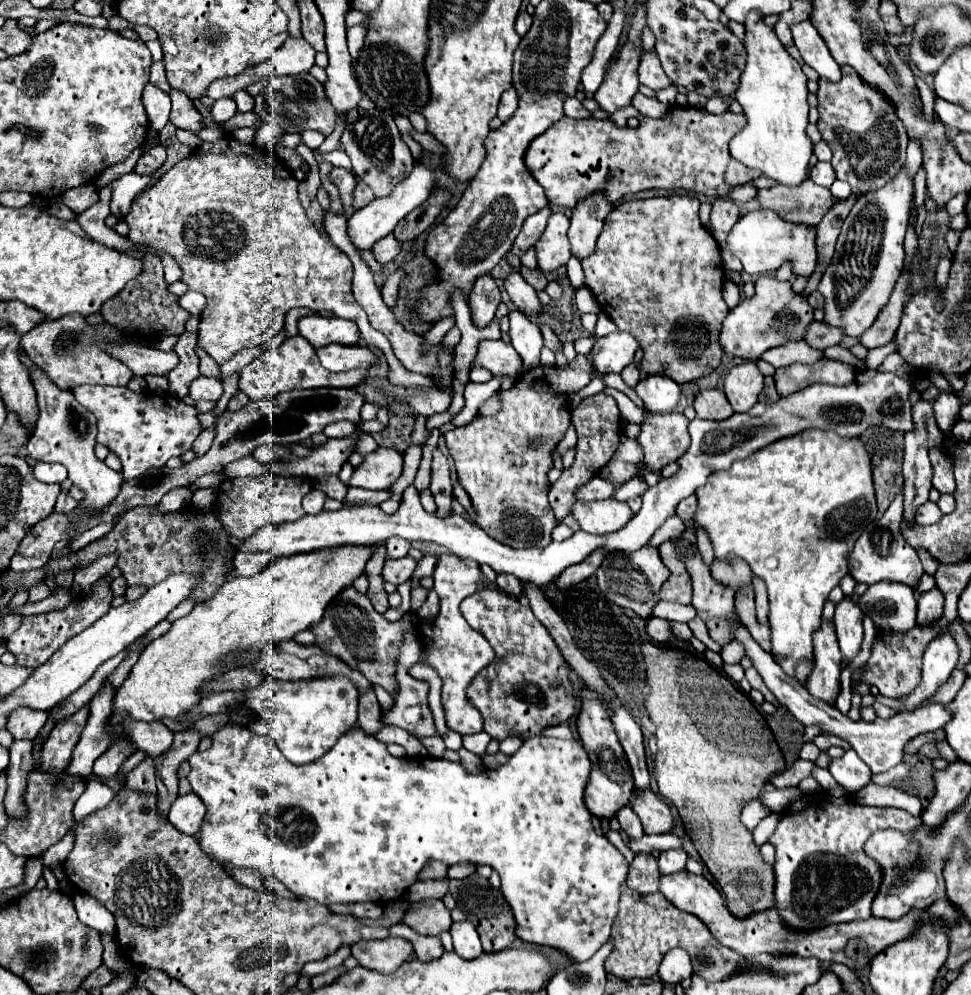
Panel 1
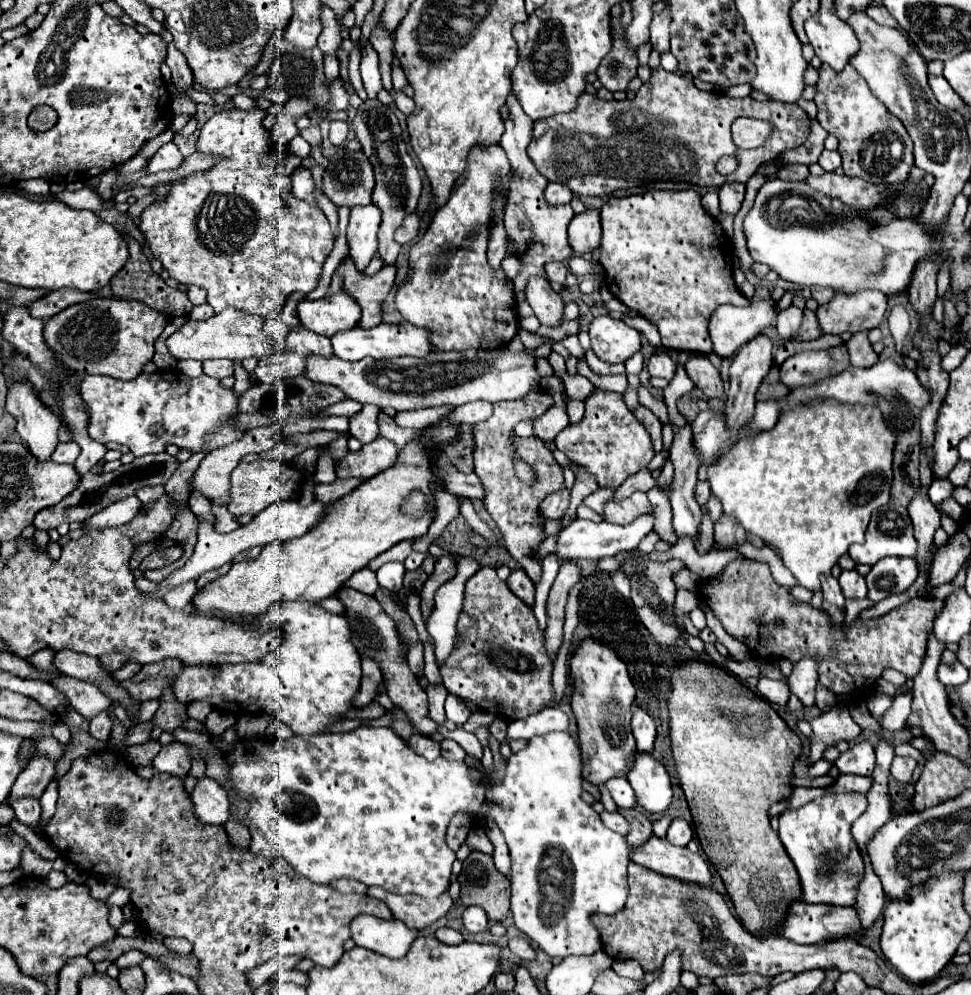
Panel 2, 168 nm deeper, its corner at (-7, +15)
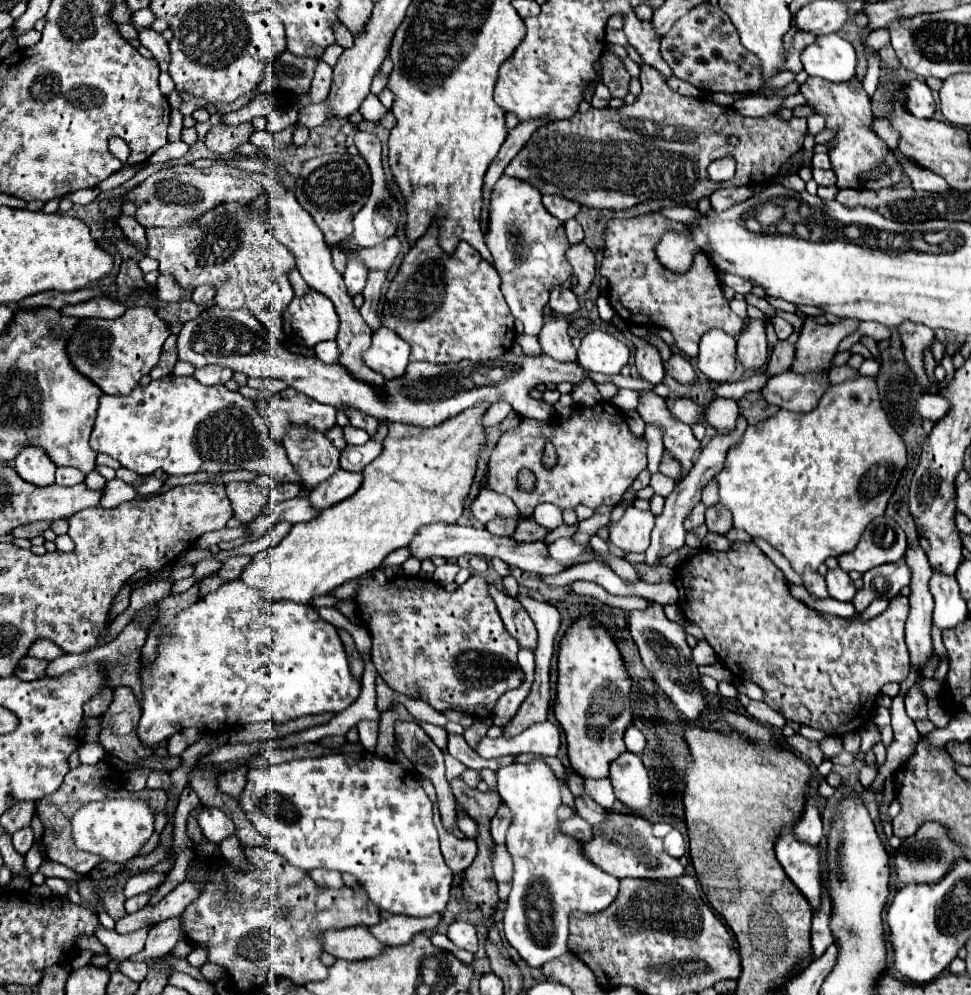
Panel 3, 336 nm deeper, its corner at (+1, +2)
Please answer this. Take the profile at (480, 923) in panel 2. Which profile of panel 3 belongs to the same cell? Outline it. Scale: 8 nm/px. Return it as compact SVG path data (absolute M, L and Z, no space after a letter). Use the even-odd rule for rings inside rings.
M457 920L449 926L449 932L447 932L447 938L467 950L467 952L477 952L477 934L475 934L475 926L471 922L463 922L463 920Z

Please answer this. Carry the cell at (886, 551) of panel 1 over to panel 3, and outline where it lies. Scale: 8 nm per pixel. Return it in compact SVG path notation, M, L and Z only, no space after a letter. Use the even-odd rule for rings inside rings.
M879 516L869 522L857 548L853 552L841 554L837 560L845 572L857 570L863 574L875 566L901 560L905 548L907 538L905 532L897 526L897 522L887 516Z

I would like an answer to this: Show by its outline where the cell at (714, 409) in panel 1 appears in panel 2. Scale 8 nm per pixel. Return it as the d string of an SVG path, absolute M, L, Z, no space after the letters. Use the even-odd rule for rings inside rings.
M693 355L685 363L685 369L689 379L703 391L705 397L723 397L723 381L707 355Z

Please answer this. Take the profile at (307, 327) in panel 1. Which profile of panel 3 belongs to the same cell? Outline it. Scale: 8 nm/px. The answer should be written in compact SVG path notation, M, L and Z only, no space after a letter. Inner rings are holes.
M311 290L303 298L293 298L285 310L283 332L287 342L315 348L325 340L335 340L339 330L339 318L333 302L317 290Z

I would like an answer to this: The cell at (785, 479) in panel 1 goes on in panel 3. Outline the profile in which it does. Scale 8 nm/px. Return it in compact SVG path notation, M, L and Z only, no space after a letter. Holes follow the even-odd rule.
M857 376L855 380L849 380L849 382L843 382L843 384L837 384L837 386L831 386L821 402L817 404L817 408L813 408L811 412L807 414L801 414L801 412L791 412L791 410L779 410L773 418L767 418L765 422L759 422L755 426L749 426L745 430L745 438L741 440L739 446L733 446L727 454L727 460L725 460L725 468L715 476L717 484L719 484L719 498L721 498L721 504L725 508L729 508L729 512L733 514L733 528L739 528L739 530L745 530L753 540L755 538L761 538L765 542L769 542L775 550L779 550L789 562L791 562L791 568L803 576L803 572L807 568L811 568L813 572L817 572L817 568L829 558L829 556L841 556L845 552L851 552L865 526L877 518L877 516L883 516L885 512L885 506L897 486L897 480L903 472L903 468L907 466L907 450L905 450L905 444L901 440L901 436L897 434L897 430L891 428L887 416L885 416L885 410L879 402L879 394L877 394L877 384L873 378L867 378L867 376Z

